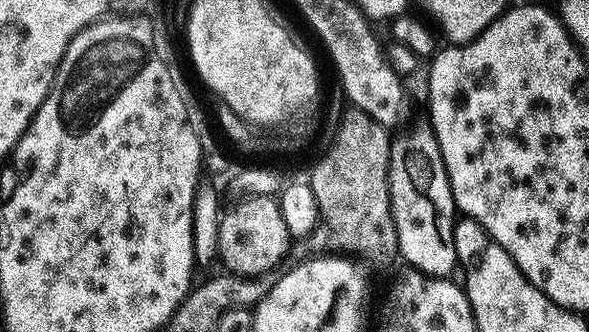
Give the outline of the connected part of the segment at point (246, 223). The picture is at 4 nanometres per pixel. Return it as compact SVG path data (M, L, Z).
M244 197L234 203L231 211L219 219L218 261L223 261L228 271L240 276L267 276L267 273L287 254L287 245L293 242L290 232L281 220L278 201L274 197Z

